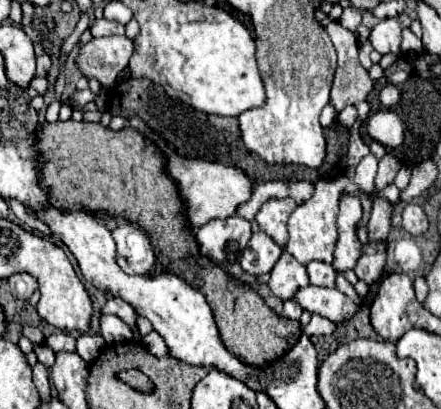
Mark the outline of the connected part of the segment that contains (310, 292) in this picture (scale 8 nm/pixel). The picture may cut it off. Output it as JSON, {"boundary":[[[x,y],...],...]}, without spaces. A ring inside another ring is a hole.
{"boundary":[[[307,285],[295,293],[293,301],[301,305],[309,313],[317,313],[333,323],[347,321],[355,315],[355,303],[343,295],[339,289],[329,289],[329,287],[317,287],[317,285]]]}

